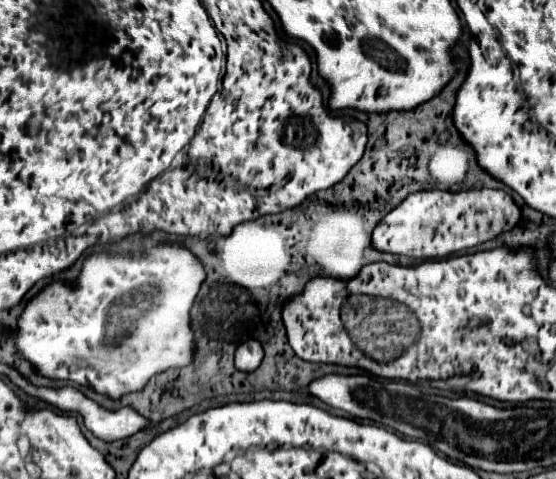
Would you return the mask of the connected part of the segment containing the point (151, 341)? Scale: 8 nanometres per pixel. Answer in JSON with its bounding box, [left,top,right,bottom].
[18,244,202,398]

